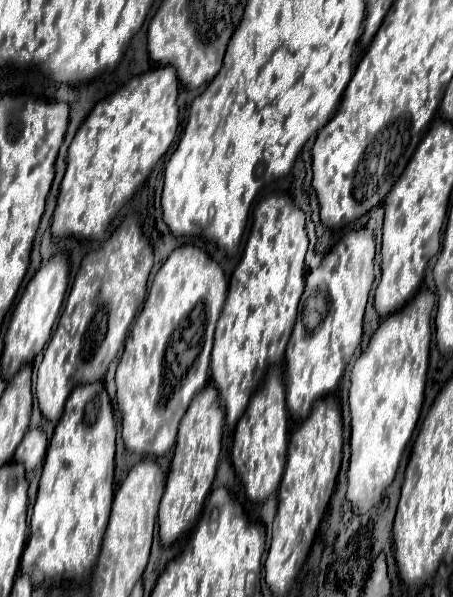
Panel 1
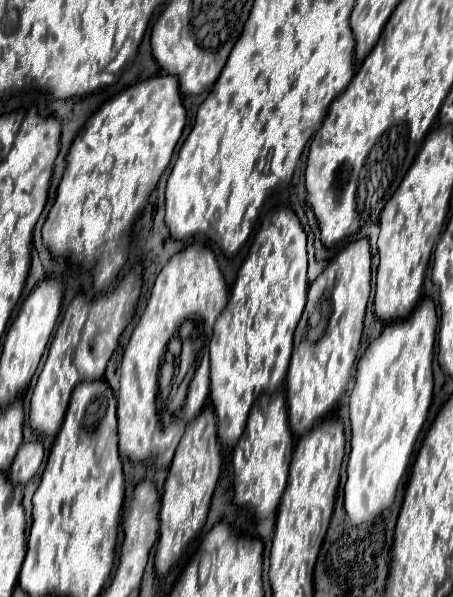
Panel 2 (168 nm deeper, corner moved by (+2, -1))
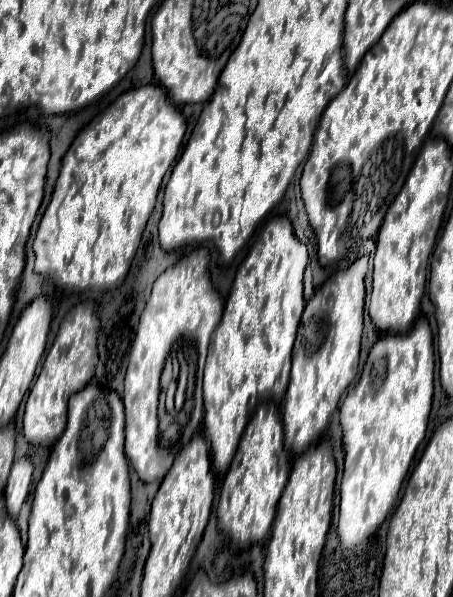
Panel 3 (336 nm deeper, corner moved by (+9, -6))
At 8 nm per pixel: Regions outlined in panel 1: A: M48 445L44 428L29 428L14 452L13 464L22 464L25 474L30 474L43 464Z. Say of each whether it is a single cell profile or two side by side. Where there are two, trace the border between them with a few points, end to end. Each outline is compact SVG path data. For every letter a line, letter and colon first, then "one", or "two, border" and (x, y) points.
A: one

